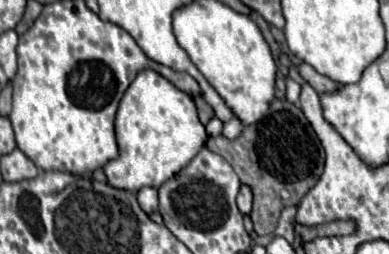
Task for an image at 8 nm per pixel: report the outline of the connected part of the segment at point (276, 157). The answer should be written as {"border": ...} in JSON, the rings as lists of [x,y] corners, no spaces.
{"border":[[[278,98],[272,100],[268,114],[258,124],[246,126],[236,140],[228,140],[222,134],[208,136],[206,148],[226,158],[234,168],[234,172],[240,176],[242,184],[252,186],[254,208],[250,212],[250,218],[258,234],[274,232],[282,210],[282,192],[284,192],[284,206],[298,204],[302,196],[310,190],[310,186],[316,184],[316,180],[324,170],[324,150],[310,122],[304,118],[298,106]]]}

